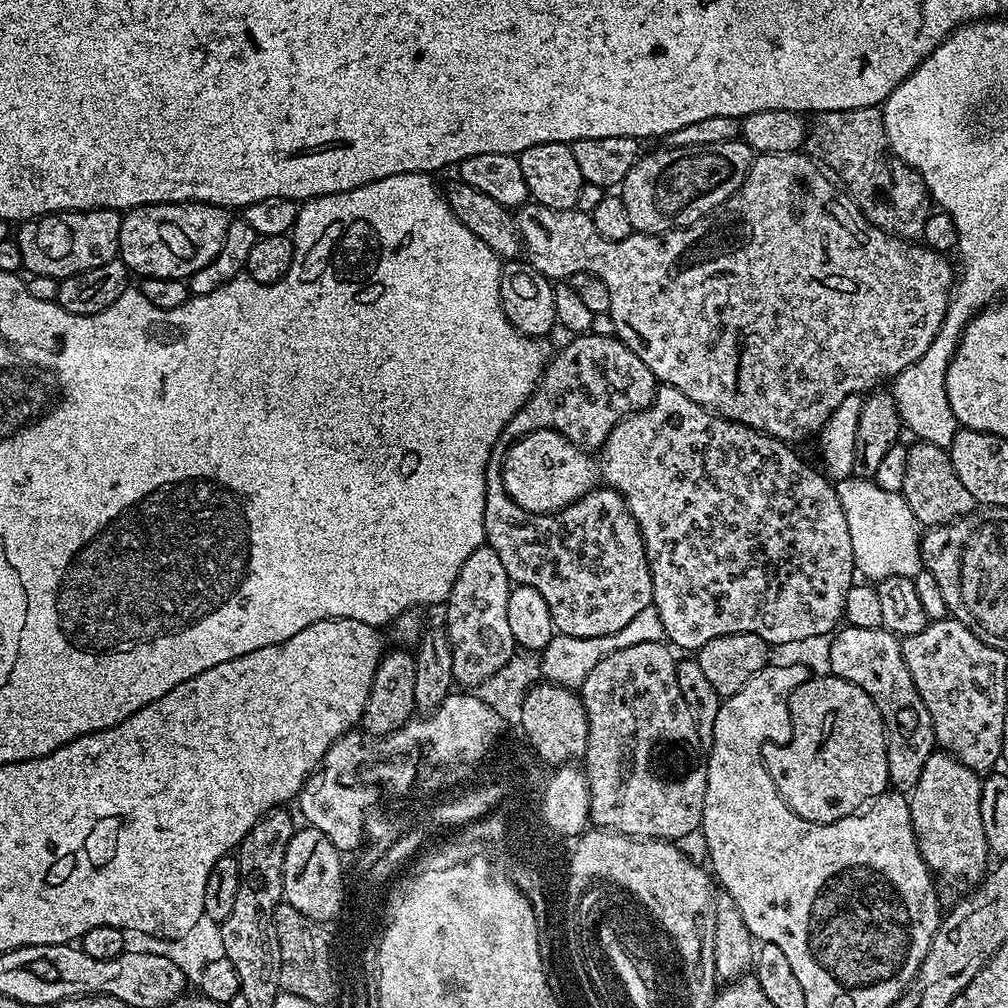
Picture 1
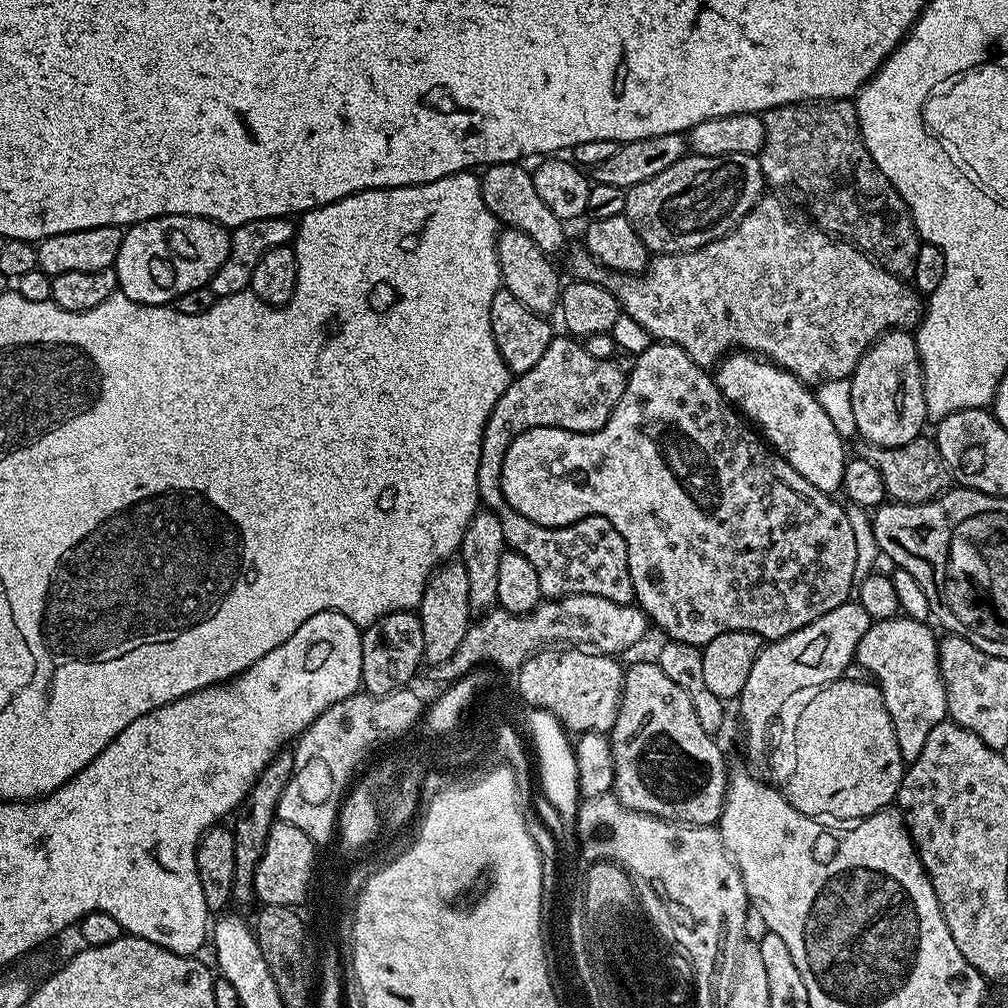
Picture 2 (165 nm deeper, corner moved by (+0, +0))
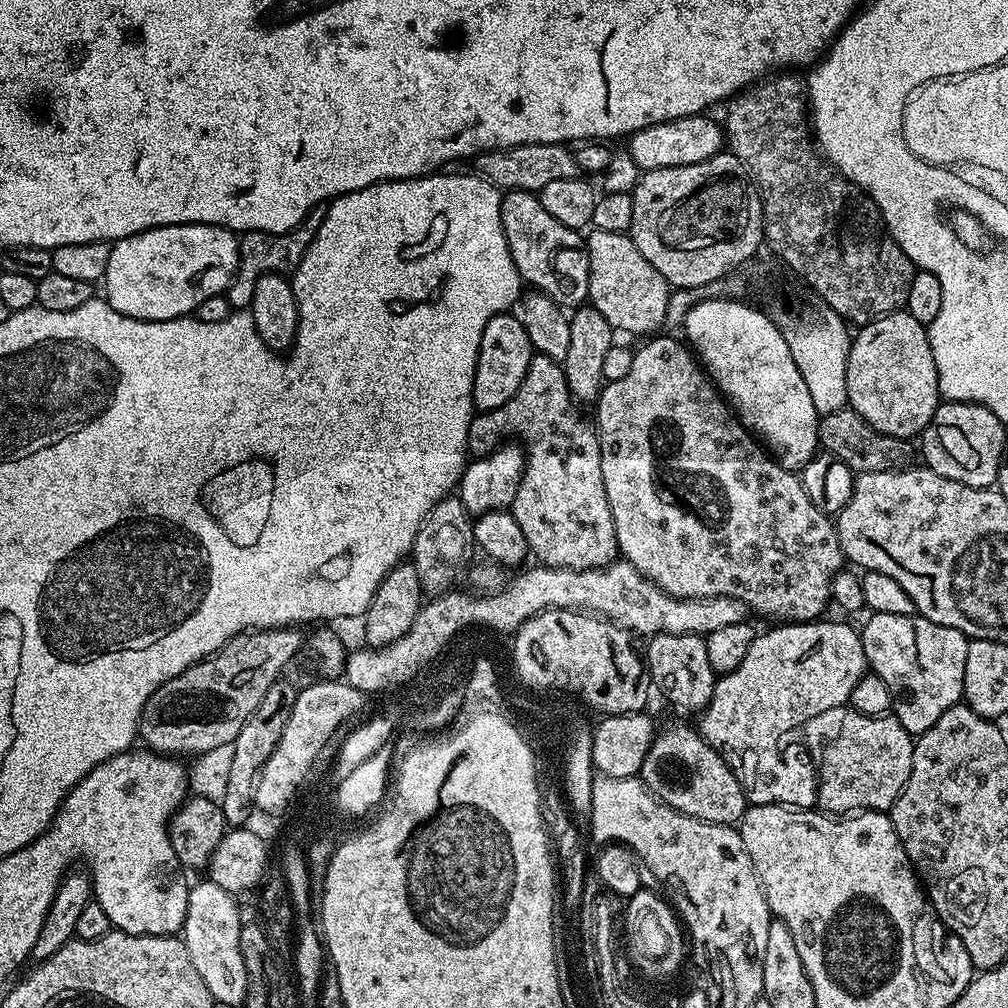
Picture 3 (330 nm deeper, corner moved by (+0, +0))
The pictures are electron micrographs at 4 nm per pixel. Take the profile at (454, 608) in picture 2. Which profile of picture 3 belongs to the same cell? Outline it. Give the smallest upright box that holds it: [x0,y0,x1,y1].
[410,494,474,594]

